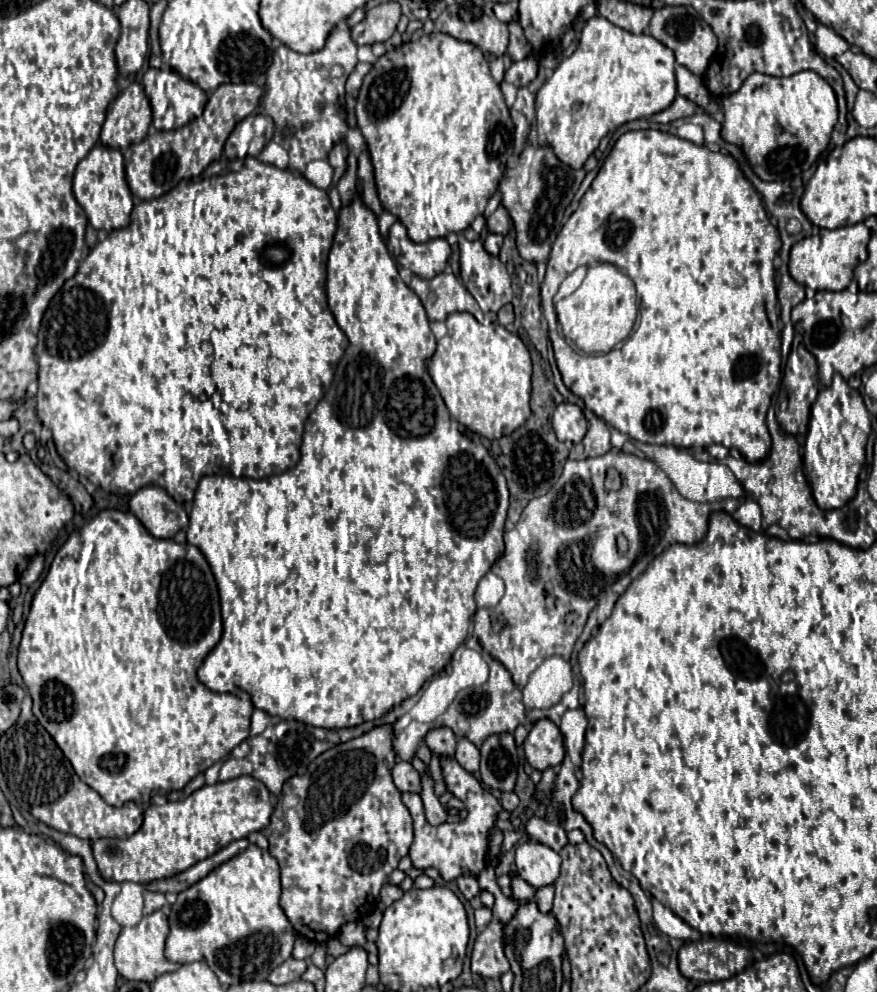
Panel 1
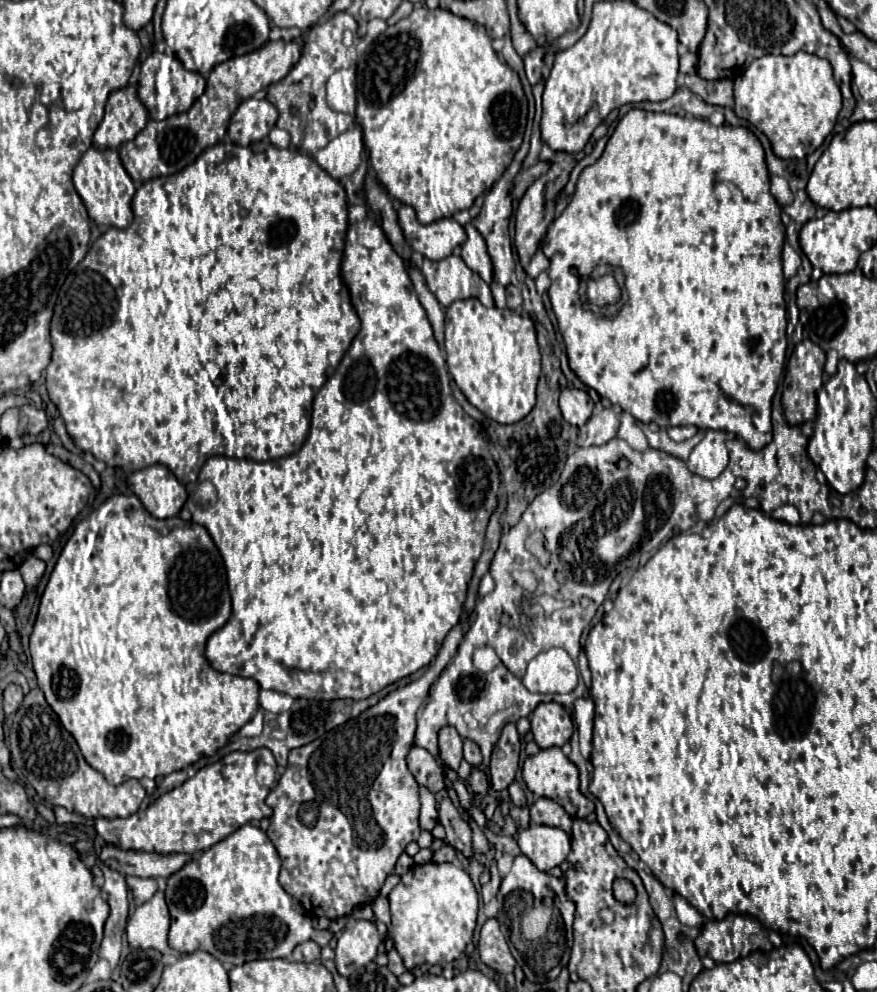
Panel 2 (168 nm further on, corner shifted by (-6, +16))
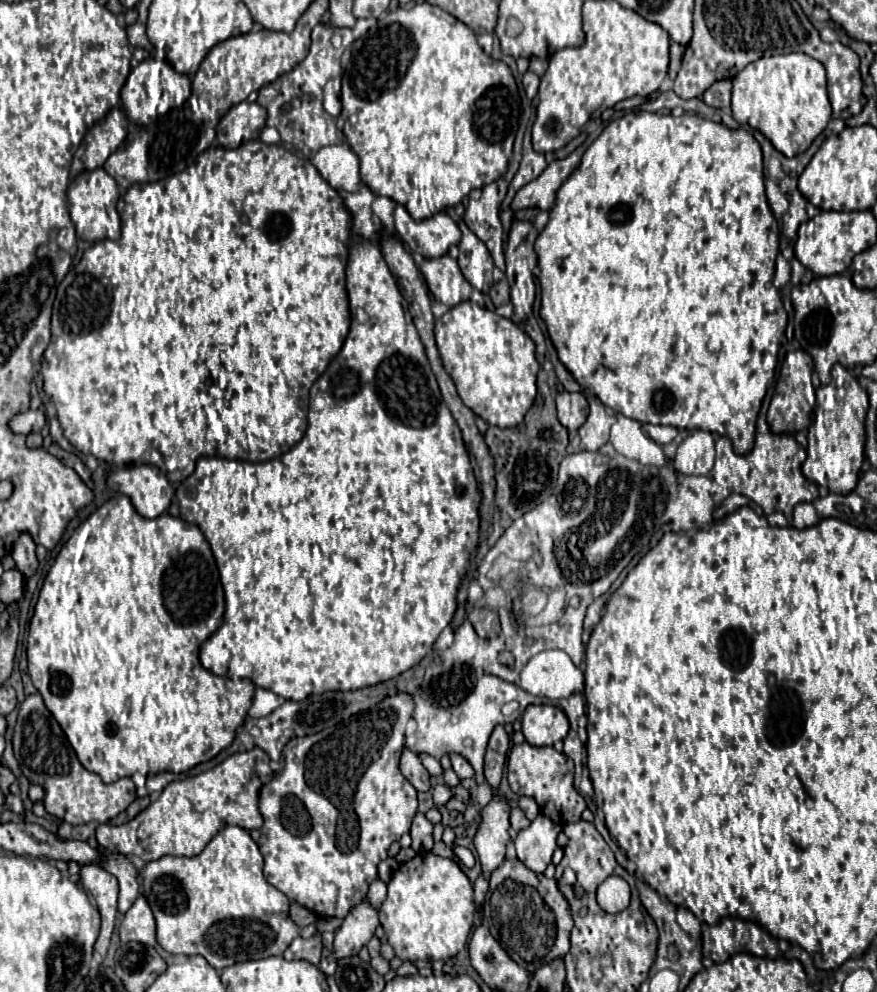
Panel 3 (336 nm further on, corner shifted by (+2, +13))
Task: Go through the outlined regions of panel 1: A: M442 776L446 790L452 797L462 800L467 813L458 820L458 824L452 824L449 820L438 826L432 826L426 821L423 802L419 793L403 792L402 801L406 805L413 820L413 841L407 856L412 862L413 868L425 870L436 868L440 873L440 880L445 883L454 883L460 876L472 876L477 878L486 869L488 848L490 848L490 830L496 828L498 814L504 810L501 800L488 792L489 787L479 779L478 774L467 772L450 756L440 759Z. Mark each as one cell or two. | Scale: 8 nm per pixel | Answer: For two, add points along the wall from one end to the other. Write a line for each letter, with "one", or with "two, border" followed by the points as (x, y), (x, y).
A: one

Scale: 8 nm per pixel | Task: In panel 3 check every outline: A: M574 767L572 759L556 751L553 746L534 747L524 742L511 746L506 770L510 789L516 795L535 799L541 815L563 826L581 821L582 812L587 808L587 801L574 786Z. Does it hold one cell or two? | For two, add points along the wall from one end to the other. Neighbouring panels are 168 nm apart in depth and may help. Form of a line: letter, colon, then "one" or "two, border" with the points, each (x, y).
A: one

